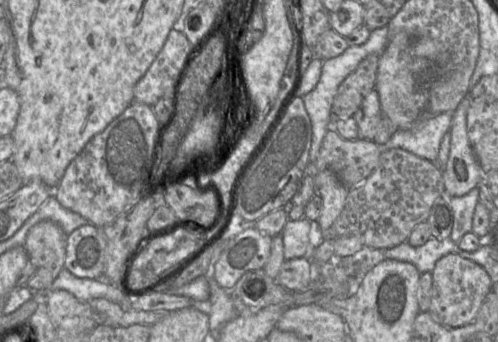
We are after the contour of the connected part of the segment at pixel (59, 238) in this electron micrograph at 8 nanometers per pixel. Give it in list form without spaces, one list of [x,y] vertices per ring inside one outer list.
[[[42,220],[36,223],[28,231],[24,244],[29,261],[48,269],[55,279],[65,267],[66,237],[54,221]]]

